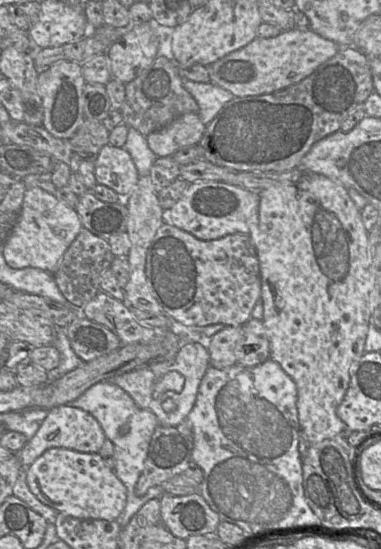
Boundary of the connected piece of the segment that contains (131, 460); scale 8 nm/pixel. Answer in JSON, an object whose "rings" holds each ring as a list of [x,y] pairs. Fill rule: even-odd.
{"rings":[[[109,381],[94,384],[68,405],[91,414],[99,422],[107,439],[114,445],[112,468],[127,490],[126,506],[117,519],[123,528],[146,502],[160,499],[163,495],[162,486],[151,487],[143,496],[136,494],[136,484],[144,468],[149,442],[155,429],[160,425],[159,421],[151,411],[139,408],[125,390]]]}

